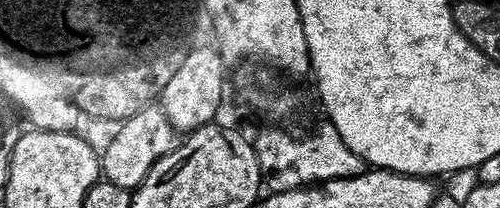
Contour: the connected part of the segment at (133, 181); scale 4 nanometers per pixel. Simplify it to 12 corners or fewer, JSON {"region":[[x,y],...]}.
{"region":[[150,103],[100,150],[101,177],[130,191],[179,143]]}

